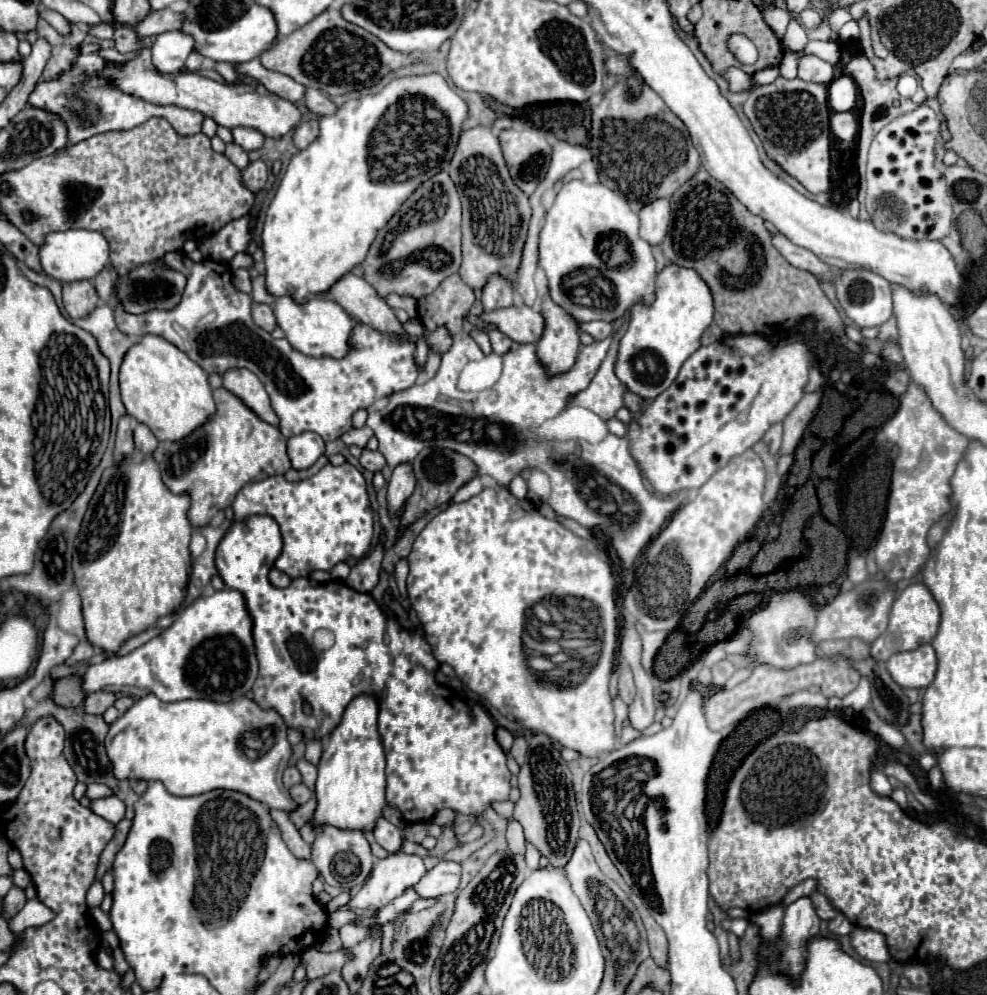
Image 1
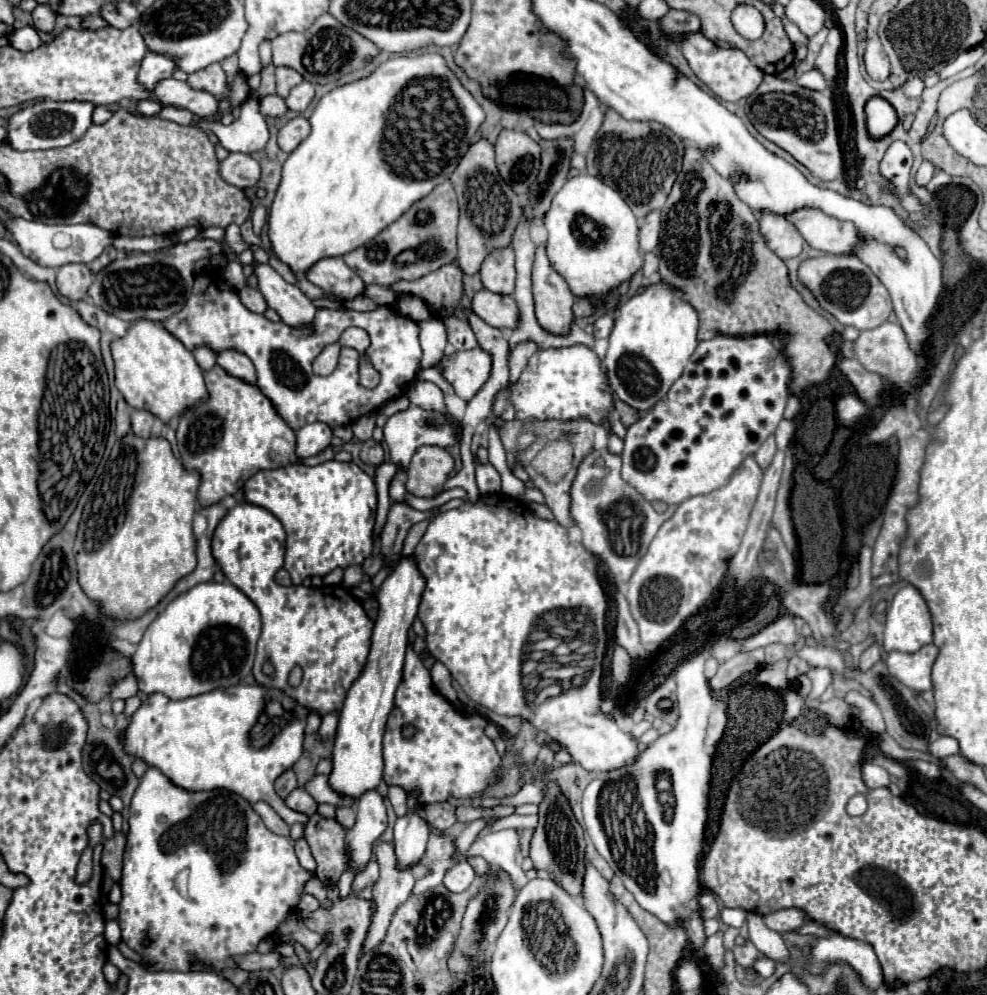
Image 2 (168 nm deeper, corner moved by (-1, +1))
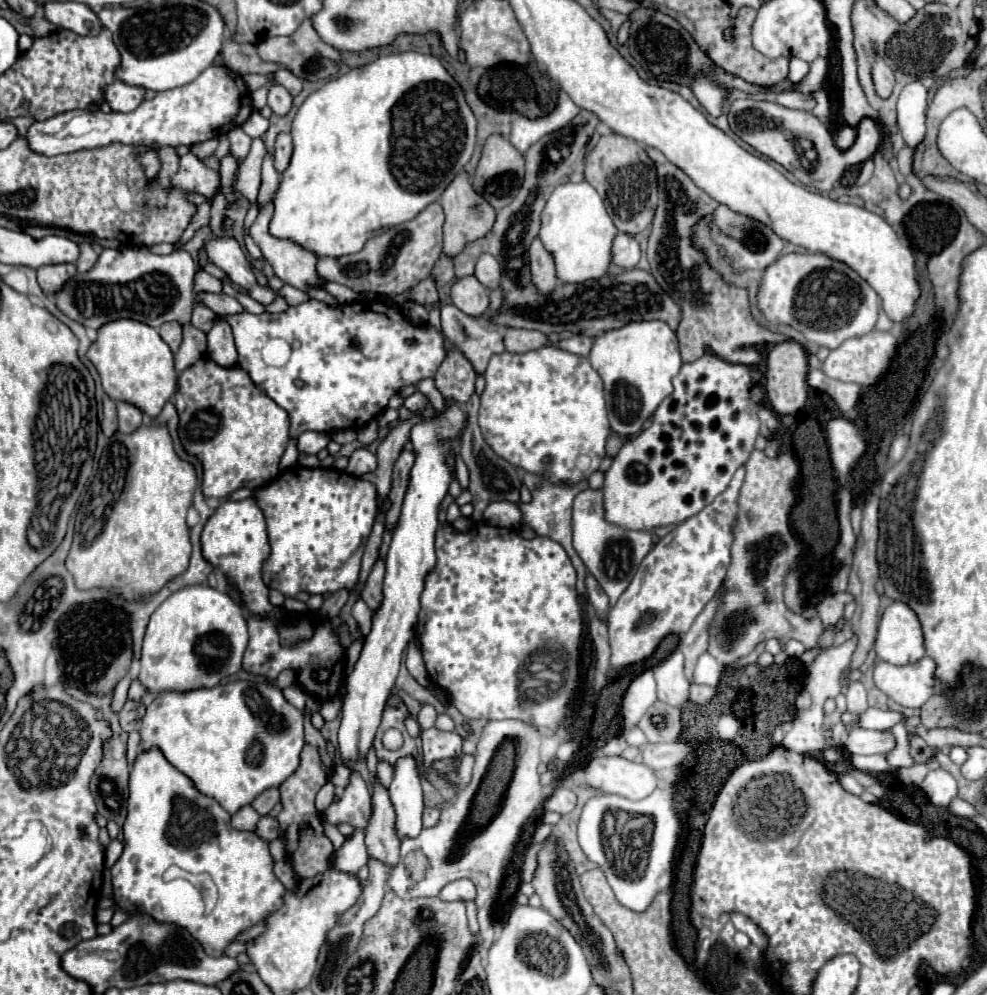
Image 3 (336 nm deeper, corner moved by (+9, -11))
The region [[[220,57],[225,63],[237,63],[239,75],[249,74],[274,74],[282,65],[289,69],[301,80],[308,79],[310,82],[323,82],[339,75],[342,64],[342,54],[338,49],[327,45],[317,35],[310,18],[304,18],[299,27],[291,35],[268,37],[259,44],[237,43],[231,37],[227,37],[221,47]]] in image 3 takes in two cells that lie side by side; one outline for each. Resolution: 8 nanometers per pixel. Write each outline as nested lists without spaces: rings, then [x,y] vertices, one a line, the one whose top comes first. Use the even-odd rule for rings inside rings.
[[[304,18],[299,27],[291,35],[268,37],[256,44],[258,55],[263,61],[279,63],[284,69],[289,69],[301,80],[323,82],[339,75],[342,64],[342,54],[338,49],[327,45],[317,35],[310,18]]]
[[[231,37],[223,42],[220,57],[225,63],[237,63],[239,75],[274,74],[281,69],[277,63],[263,61],[258,55],[256,44],[237,43]]]

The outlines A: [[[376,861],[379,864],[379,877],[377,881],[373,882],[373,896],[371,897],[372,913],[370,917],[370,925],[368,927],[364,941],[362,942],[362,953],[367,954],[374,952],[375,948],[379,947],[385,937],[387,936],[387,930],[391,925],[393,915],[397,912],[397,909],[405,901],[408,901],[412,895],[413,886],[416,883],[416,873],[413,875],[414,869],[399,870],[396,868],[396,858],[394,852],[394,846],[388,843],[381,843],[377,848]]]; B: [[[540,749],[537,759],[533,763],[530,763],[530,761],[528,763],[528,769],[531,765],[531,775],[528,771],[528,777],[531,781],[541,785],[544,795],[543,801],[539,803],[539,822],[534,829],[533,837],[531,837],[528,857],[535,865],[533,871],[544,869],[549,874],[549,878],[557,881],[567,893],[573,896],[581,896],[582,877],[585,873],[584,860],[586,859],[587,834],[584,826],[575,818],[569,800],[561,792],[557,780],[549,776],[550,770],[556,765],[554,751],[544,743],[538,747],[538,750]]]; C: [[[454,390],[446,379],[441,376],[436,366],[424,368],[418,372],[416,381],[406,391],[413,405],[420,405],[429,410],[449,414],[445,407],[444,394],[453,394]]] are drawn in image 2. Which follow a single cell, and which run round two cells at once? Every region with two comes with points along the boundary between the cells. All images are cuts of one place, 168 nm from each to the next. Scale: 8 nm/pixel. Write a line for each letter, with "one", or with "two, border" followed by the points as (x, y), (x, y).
A: one
B: one
C: two, border (416, 380), (431, 380), (444, 393)

